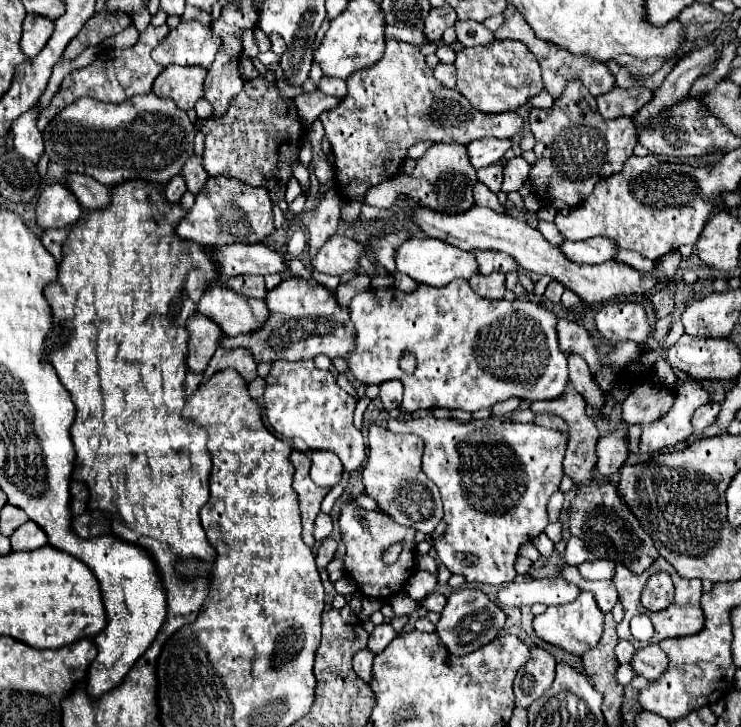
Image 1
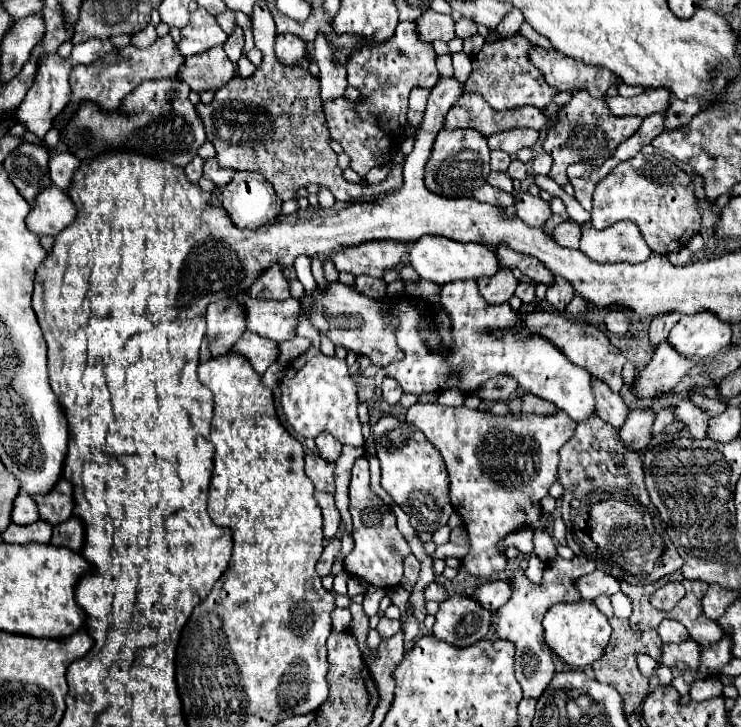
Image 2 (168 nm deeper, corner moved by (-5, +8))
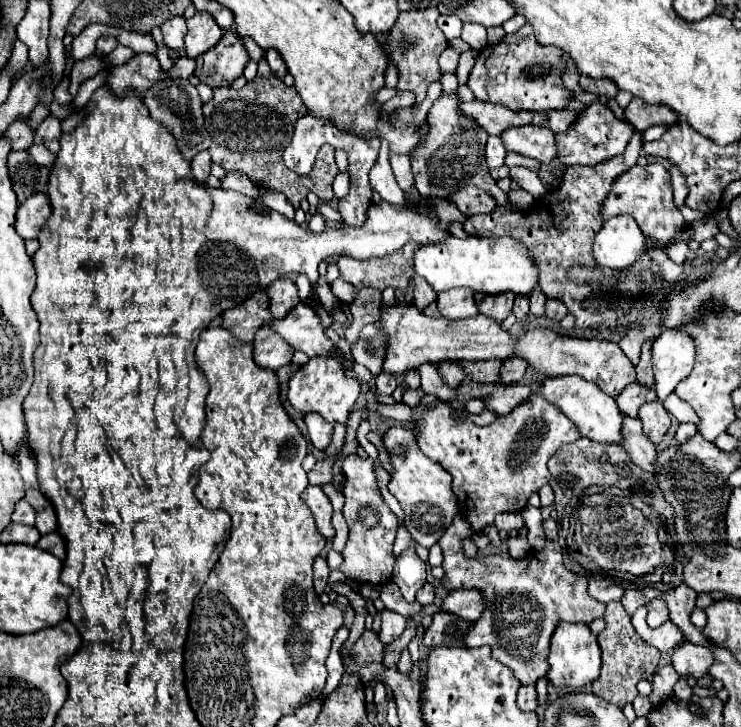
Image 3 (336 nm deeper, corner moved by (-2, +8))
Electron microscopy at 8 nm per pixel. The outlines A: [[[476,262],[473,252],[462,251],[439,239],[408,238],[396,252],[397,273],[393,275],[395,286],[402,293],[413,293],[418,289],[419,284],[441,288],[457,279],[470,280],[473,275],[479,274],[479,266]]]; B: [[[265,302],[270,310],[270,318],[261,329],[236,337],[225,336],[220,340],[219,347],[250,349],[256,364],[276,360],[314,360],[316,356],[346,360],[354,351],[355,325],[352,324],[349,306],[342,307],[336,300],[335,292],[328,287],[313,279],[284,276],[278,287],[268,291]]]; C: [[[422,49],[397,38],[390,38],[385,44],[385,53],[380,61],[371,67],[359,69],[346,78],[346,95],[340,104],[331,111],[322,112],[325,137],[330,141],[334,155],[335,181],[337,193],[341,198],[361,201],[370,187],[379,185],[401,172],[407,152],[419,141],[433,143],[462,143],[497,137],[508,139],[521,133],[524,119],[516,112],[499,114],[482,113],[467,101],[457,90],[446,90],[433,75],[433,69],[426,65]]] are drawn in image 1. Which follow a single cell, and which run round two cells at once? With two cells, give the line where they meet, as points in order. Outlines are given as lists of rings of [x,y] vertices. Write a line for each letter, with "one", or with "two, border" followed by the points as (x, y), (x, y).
A: two, border (397, 272), (406, 274), (418, 284)
B: one
C: one

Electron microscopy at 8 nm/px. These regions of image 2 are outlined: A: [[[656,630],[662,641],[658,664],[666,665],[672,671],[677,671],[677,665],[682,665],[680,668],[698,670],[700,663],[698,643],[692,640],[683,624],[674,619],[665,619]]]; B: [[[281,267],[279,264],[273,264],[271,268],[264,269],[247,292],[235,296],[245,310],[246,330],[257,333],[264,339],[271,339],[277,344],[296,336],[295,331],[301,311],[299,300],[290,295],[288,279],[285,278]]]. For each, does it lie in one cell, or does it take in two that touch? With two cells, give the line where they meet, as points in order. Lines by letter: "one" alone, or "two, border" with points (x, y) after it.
A: two, border (691, 640), (687, 639), (681, 642), (669, 641), (662, 644)
B: two, border (246, 293), (253, 297), (276, 300), (292, 296)

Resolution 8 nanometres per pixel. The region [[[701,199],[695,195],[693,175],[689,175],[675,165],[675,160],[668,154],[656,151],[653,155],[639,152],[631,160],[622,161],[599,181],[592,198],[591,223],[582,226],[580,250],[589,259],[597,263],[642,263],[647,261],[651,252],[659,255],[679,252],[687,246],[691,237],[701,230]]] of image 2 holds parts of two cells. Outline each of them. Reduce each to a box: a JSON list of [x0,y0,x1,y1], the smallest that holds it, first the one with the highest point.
[[591,151,701,255],[580,220,651,263]]

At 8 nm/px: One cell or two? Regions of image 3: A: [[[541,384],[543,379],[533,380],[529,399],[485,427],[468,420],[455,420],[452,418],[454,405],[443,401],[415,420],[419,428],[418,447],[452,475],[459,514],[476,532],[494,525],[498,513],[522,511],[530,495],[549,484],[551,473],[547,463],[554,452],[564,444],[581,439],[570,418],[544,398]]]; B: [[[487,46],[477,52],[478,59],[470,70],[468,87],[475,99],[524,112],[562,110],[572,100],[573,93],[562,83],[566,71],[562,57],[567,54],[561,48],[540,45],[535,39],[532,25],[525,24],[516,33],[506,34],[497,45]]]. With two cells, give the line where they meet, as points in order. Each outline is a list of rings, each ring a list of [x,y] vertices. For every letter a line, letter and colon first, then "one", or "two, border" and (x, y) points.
A: one
B: one

